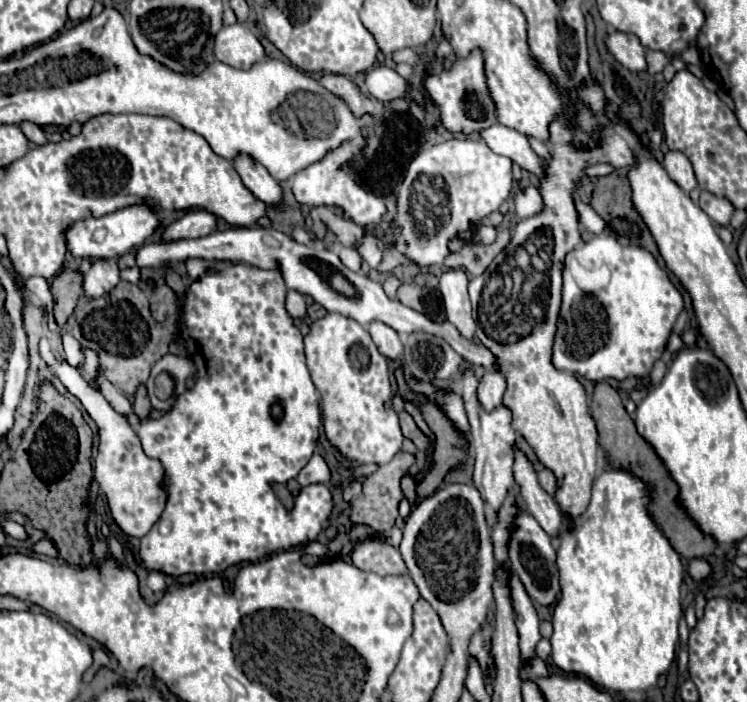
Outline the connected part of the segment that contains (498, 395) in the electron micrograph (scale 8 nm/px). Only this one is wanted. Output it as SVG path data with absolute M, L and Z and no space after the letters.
M492 369L482 375L480 403L484 403L484 407L496 407L496 403L502 403L504 391L506 391L506 377L498 369Z

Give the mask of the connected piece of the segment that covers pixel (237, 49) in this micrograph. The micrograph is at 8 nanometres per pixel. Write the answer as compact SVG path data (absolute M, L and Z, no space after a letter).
M234 23L216 33L214 55L218 61L230 67L250 69L254 63L264 59L264 47L246 25Z

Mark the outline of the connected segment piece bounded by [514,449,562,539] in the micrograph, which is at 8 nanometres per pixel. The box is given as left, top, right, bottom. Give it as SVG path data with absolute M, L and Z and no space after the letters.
M516 449L516 463L514 463L514 481L520 483L520 495L524 495L524 503L530 515L540 523L540 527L552 537L560 537L562 513L558 503L540 487L536 473L522 451Z

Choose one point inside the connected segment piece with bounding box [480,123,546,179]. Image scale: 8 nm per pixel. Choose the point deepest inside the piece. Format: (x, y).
(502, 140)

